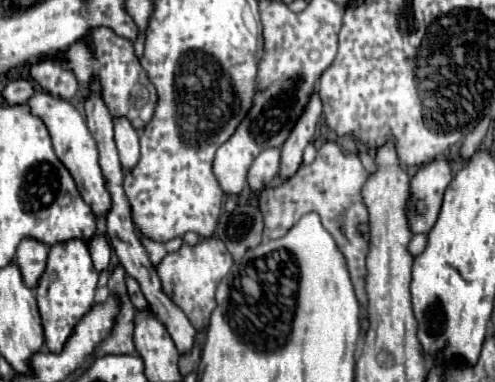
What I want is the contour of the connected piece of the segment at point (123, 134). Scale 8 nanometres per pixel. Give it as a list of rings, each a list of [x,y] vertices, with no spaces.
[[[125,118],[113,120],[113,126],[115,126],[115,144],[119,150],[121,166],[125,172],[131,172],[141,158],[139,134],[137,134],[137,130],[133,130],[133,126]]]

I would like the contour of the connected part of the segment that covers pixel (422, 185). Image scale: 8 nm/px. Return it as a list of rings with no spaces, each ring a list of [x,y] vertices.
[[[433,160],[427,166],[421,166],[409,182],[409,200],[407,200],[407,220],[413,234],[429,234],[435,226],[443,192],[453,180],[447,160]]]

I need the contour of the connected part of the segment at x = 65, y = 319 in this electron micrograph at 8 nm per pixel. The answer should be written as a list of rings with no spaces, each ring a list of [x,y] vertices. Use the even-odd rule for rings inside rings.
[[[69,240],[69,242],[59,242],[57,246],[51,246],[47,268],[35,288],[35,294],[37,294],[39,314],[43,320],[45,344],[53,354],[59,354],[65,348],[79,320],[95,306],[97,278],[99,278],[99,272],[93,268],[93,260],[85,242]]]

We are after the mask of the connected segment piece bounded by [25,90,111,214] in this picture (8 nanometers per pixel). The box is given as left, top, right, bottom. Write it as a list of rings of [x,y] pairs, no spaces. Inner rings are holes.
[[[37,90],[25,104],[47,126],[51,142],[53,142],[53,150],[55,150],[57,158],[65,164],[69,174],[73,176],[83,200],[93,208],[95,214],[105,214],[111,206],[111,196],[105,188],[105,180],[103,180],[103,174],[101,174],[101,168],[99,168],[99,162],[97,162],[99,154],[97,154],[95,140],[89,134],[89,128],[83,120],[83,116],[67,100],[53,98],[49,92],[43,92],[43,90]]]

